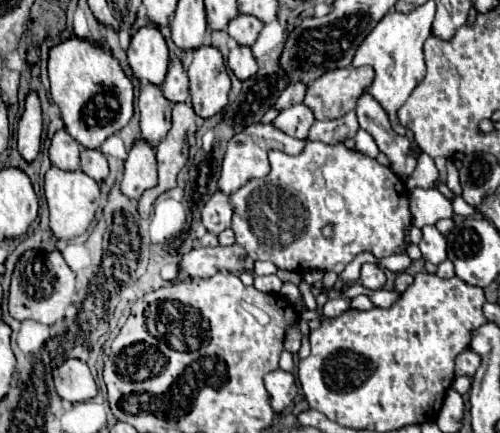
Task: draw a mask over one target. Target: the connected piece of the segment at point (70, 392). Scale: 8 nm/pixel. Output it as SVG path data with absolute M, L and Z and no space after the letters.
M70 358L54 370L54 384L58 396L68 402L84 402L98 394L96 382L82 360Z

